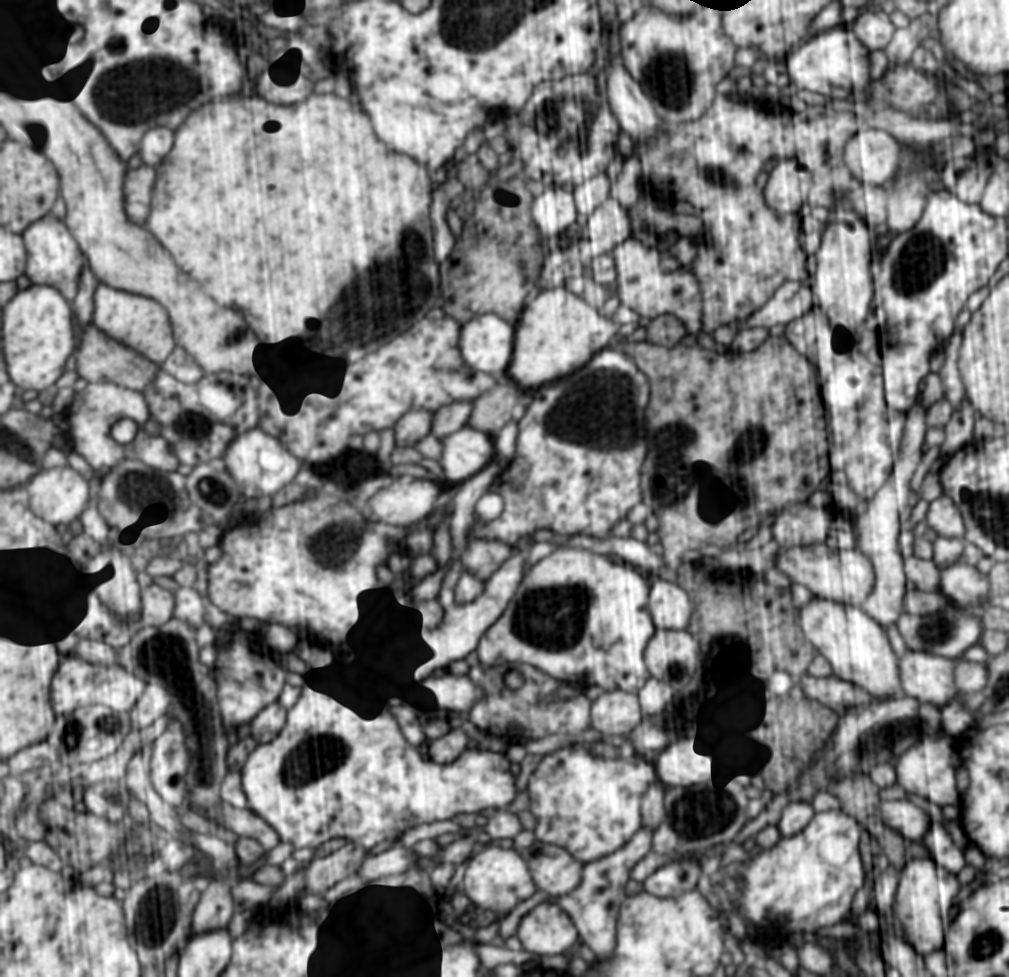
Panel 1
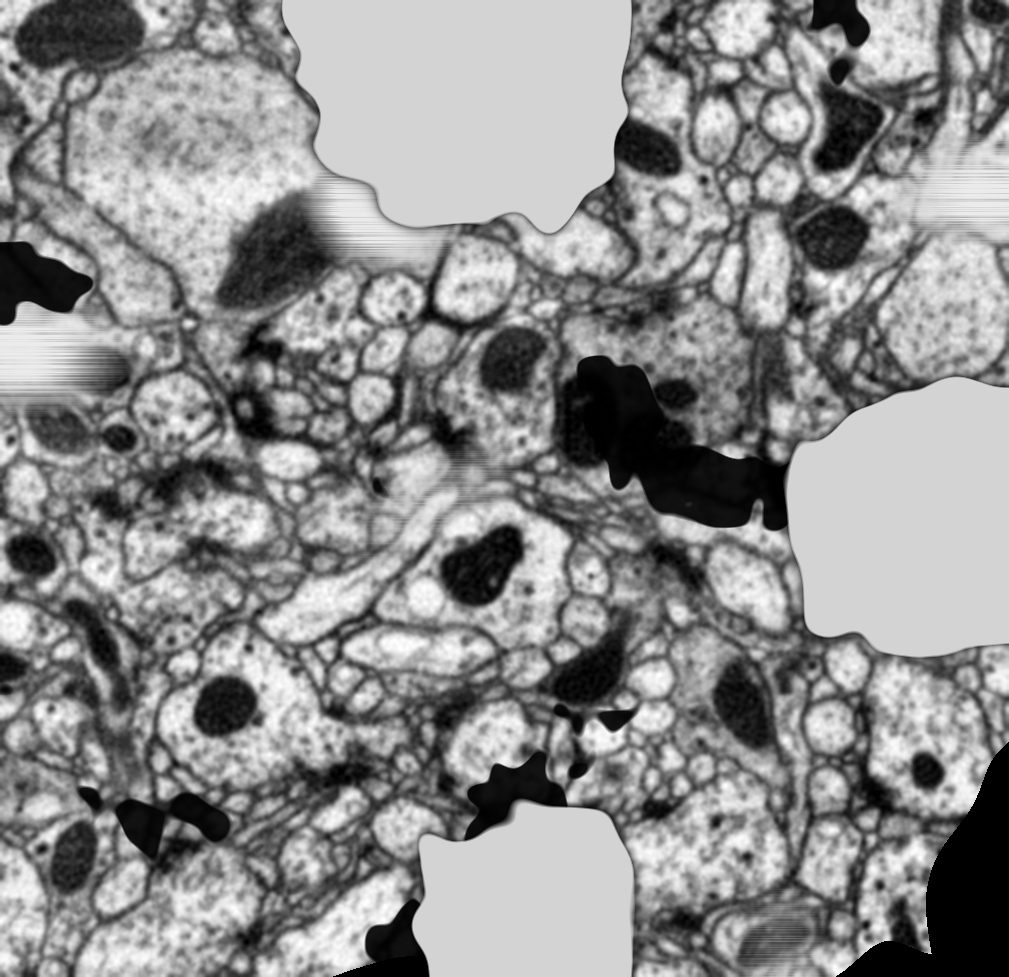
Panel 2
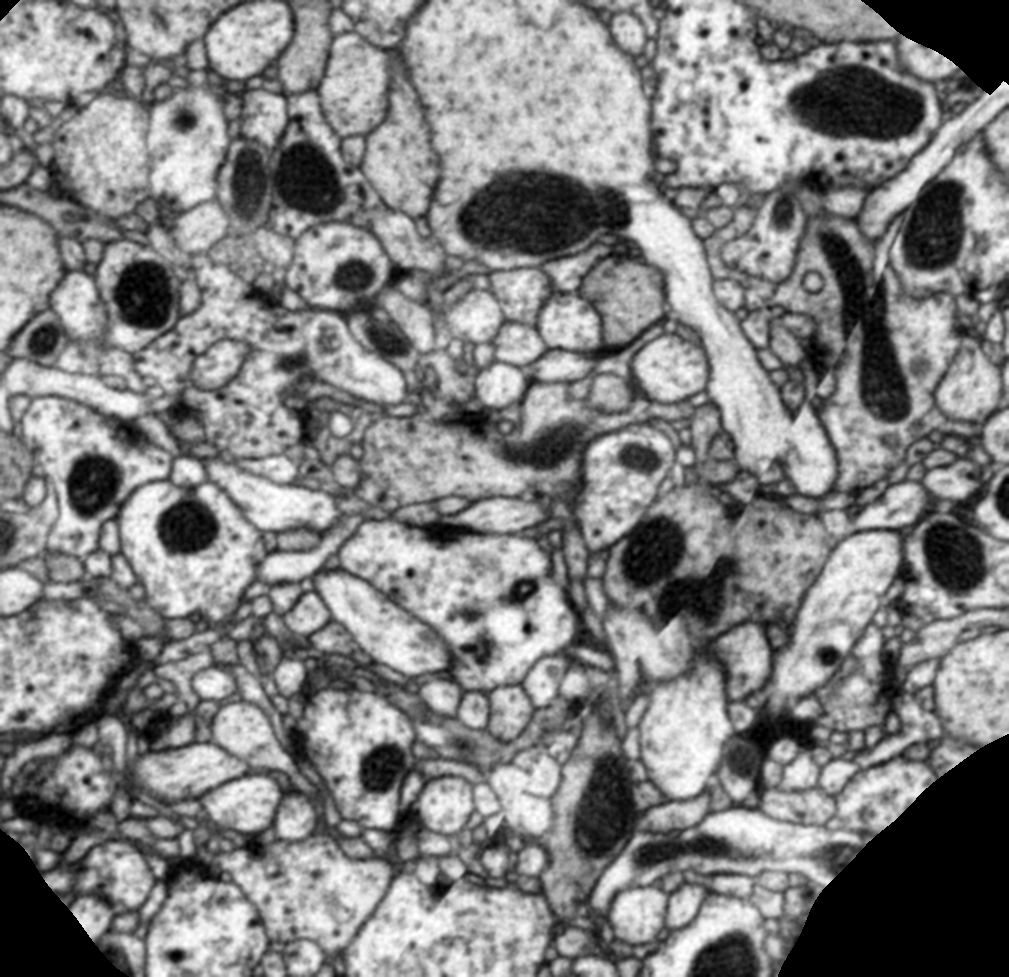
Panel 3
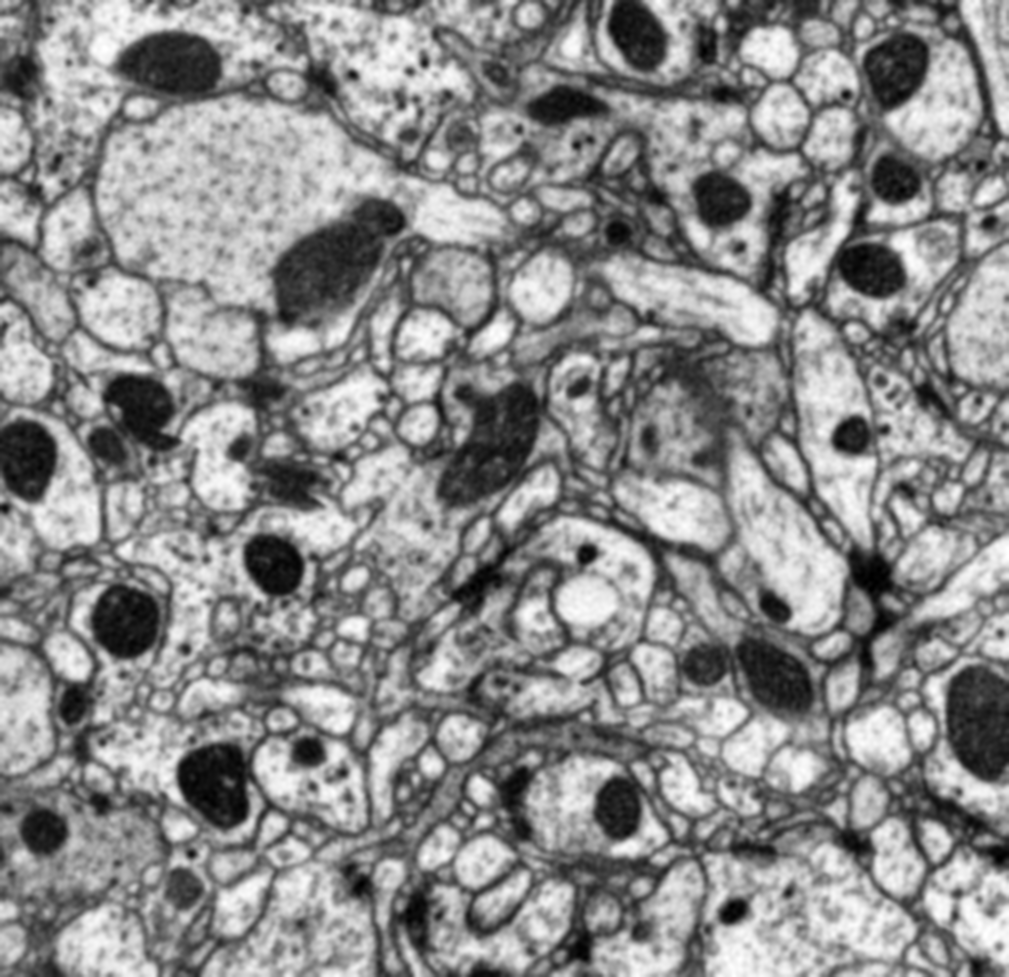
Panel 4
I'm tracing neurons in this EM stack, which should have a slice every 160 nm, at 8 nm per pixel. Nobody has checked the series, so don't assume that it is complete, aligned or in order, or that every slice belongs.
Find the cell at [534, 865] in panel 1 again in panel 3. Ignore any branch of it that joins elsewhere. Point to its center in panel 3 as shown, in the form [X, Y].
[297, 820]

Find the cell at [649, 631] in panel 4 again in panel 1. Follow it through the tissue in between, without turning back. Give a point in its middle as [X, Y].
[670, 608]

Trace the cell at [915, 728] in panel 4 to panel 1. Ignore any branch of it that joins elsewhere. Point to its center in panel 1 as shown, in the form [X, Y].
[930, 679]

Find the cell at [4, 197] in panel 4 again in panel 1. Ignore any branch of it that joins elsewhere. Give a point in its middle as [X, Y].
[55, 259]

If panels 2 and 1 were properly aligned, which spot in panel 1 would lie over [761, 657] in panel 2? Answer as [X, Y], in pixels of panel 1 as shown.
[845, 693]

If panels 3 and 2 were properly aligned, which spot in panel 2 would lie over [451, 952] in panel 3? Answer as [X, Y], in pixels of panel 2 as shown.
[703, 871]

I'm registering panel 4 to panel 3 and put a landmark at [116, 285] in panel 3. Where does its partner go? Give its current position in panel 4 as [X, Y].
[98, 630]

